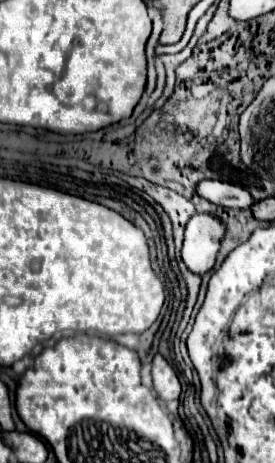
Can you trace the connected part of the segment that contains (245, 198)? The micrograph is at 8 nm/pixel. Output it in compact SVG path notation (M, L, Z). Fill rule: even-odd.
M202 180L202 184L196 186L198 196L204 200L210 200L214 204L226 206L226 208L250 208L252 196L236 184L230 182L218 182L218 180Z

